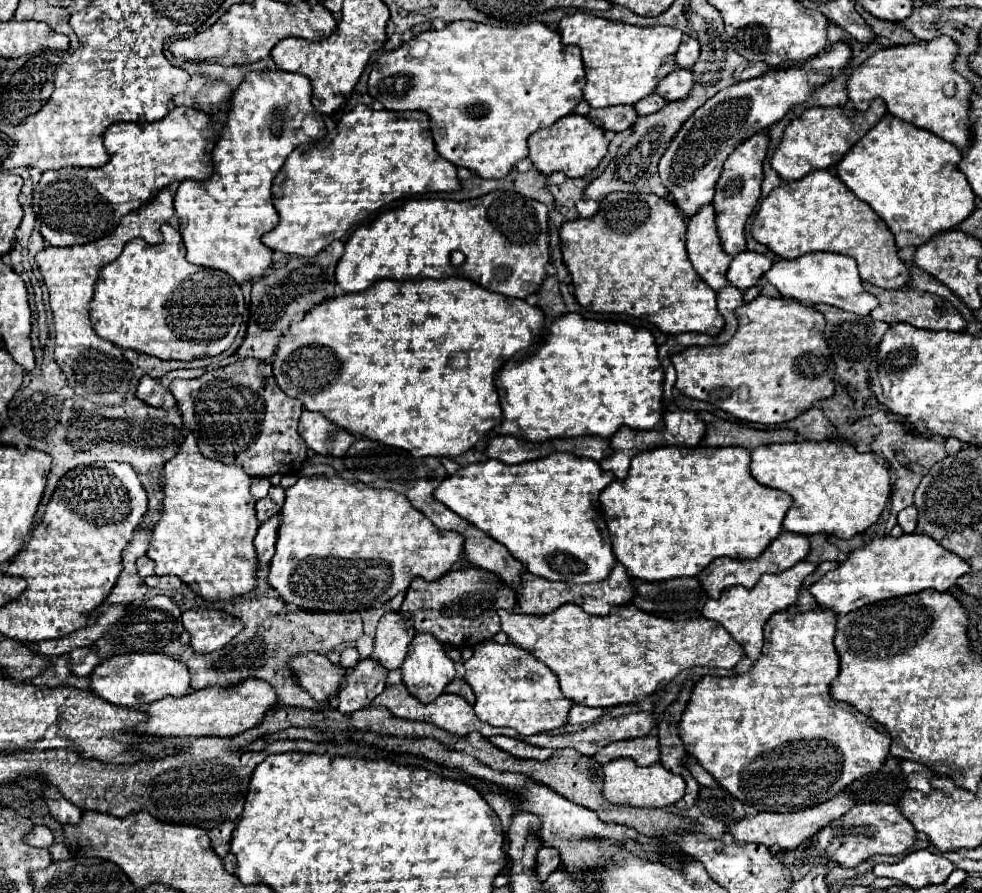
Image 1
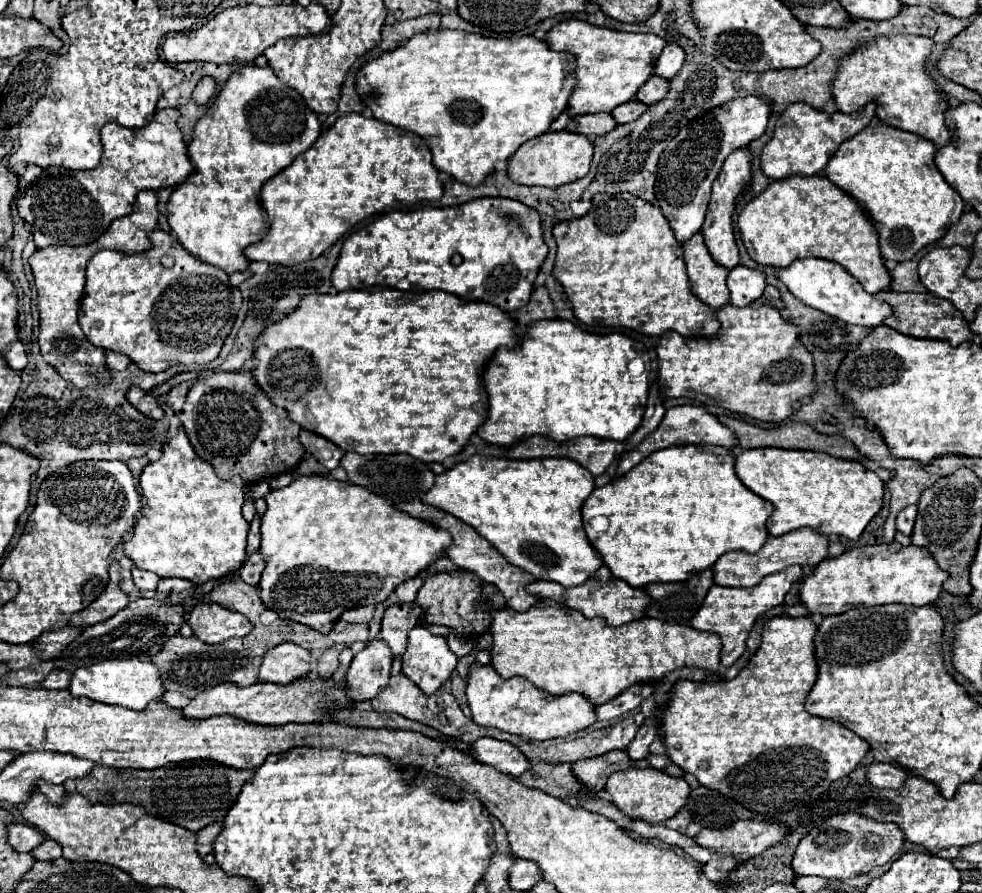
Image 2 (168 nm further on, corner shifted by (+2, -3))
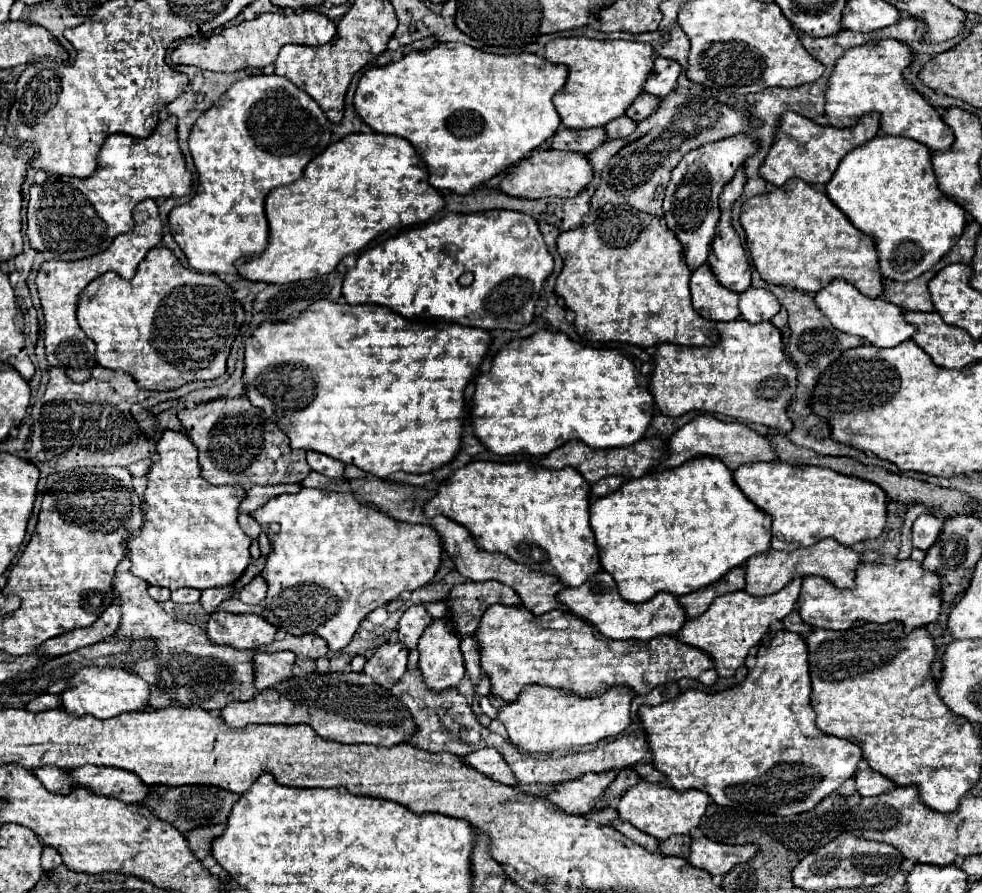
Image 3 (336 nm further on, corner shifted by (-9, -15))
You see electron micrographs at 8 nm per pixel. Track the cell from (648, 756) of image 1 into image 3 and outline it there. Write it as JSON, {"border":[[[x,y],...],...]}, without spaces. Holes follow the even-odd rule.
{"border":[[[615,772],[583,774],[575,780],[555,784],[547,798],[569,814],[587,814],[603,798],[605,788],[615,780]]]}

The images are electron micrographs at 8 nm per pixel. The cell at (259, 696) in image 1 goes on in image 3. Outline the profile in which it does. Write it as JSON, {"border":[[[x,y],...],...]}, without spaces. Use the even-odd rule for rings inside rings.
{"border":[[[295,672],[295,678],[277,684],[277,688],[267,688],[249,702],[231,702],[219,714],[231,728],[245,728],[249,724],[307,724],[321,738],[345,744],[397,746],[407,742],[417,730],[407,706],[363,672]]]}

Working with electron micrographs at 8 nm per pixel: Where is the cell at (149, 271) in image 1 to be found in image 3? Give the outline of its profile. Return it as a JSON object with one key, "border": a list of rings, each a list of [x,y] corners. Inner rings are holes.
{"border":[[[159,246],[159,248],[153,248],[147,252],[147,256],[143,258],[143,262],[139,264],[135,276],[131,280],[123,280],[121,276],[117,276],[115,272],[105,272],[103,276],[95,278],[79,296],[79,302],[77,302],[77,320],[79,320],[79,326],[81,330],[95,342],[97,350],[95,350],[95,360],[99,366],[103,368],[109,368],[109,370],[123,370],[127,372],[129,376],[133,376],[133,380],[139,384],[141,390],[157,390],[157,392],[163,392],[163,390],[175,390],[175,388],[181,388],[183,384],[187,382],[193,382],[193,380],[215,380],[219,376],[225,374],[225,362],[227,362],[227,356],[229,356],[229,350],[231,350],[231,344],[235,340],[235,336],[239,334],[239,328],[245,320],[245,312],[241,308],[241,304],[235,300],[233,296],[233,290],[229,284],[225,284],[223,280],[219,280],[215,274],[199,274],[199,272],[193,272],[189,268],[183,268],[177,258],[173,256],[171,250]]]}

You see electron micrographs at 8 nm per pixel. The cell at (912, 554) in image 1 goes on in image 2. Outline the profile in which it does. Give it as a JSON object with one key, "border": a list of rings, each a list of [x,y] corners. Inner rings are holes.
{"border":[[[898,542],[862,546],[848,550],[838,558],[826,558],[820,562],[816,570],[804,578],[800,600],[814,616],[830,616],[856,606],[878,606],[894,602],[926,606],[936,602],[946,576],[948,572],[940,570],[926,548],[916,548],[914,544],[902,546]]]}

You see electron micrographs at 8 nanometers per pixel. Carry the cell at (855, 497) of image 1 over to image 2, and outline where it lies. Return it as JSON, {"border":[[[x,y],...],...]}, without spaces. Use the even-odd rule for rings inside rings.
{"border":[[[782,448],[742,450],[736,456],[736,474],[752,492],[774,504],[774,514],[766,524],[772,536],[808,526],[824,536],[836,534],[856,540],[882,508],[884,482],[876,472],[866,470],[856,460],[834,458],[824,452]]]}

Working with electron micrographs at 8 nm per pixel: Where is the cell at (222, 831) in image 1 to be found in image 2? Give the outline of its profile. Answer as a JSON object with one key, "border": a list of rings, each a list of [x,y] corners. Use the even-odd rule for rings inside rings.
{"border":[[[210,824],[206,828],[202,828],[198,832],[198,854],[200,856],[206,856],[206,854],[212,854],[212,848],[214,848],[214,840],[218,836],[218,832],[222,830],[222,824]]]}

